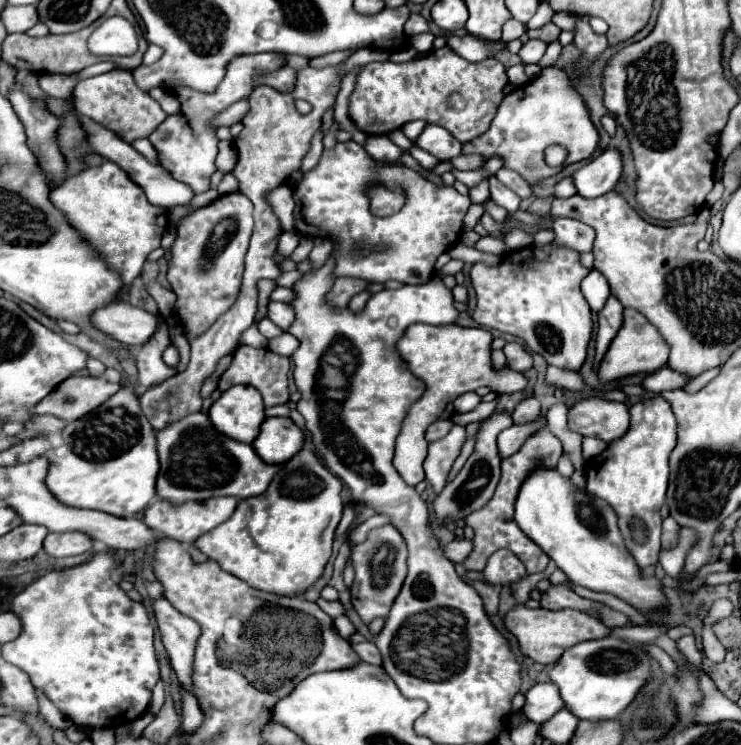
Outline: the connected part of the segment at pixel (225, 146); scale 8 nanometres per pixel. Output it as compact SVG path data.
M233 140L219 142L219 154L217 154L217 170L221 172L231 172L235 162L237 162L237 152L233 148Z

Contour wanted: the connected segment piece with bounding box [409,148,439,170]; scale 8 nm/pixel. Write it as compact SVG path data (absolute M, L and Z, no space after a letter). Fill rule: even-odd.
M411 148L409 154L411 154L423 168L429 168L429 170L431 170L433 166L439 164L439 160L437 160L435 156L431 156L429 152L425 152L425 150L421 150L421 148Z

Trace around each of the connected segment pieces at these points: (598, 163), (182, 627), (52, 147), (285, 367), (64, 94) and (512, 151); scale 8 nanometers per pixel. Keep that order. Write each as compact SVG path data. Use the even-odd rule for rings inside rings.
M617 150L601 152L593 162L579 168L571 178L583 198L597 198L613 190L621 176L621 154Z
M167 598L155 600L153 608L155 608L159 630L163 634L163 644L171 656L171 666L173 666L181 686L187 692L195 694L191 672L193 672L195 644L201 634L201 628L193 618L175 610Z
M15 80L9 88L9 102L13 104L13 110L17 112L19 120L25 126L27 134L27 146L35 156L39 156L41 166L53 174L55 178L63 178L65 174L65 158L57 148L57 128L59 118L43 106L43 102L35 102L33 98L27 98L23 86Z
M239 346L231 366L225 370L225 374L219 380L219 390L225 392L235 384L251 384L263 394L265 406L275 406L275 404L285 404L289 400L289 358L273 354L267 348L251 348L251 346Z
M45 72L38 75L38 82L45 94L59 100L71 100L73 90L78 83L74 74L59 74Z
M555 66L541 70L539 76L509 92L503 98L491 128L473 142L465 144L463 152L483 154L485 158L501 156L507 168L519 172L529 184L537 184L559 172L559 168L547 166L543 158L543 150L551 144L561 144L569 150L569 164L589 158L599 146L599 132L591 122L589 108L585 106L581 94L571 86L565 70Z

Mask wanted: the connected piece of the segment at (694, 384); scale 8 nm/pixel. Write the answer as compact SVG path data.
M721 366L719 368L713 368L713 370L708 370L705 374L701 374L700 376L694 378L685 386L684 390L687 392L697 392L704 388L717 374L719 374L719 370L721 370Z

